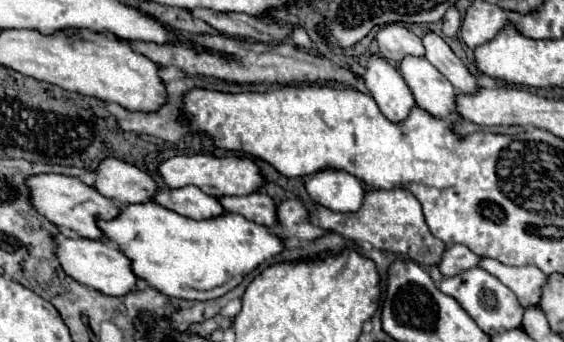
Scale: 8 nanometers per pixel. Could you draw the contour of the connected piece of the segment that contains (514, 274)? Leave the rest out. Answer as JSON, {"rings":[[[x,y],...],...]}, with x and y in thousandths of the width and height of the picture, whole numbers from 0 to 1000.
{"rings":[[[856,754],[853,784],[881,807],[895,836],[902,836],[927,895],[949,895],[959,877],[959,848],[970,830],[970,801],[949,778],[895,778],[885,760]]]}

